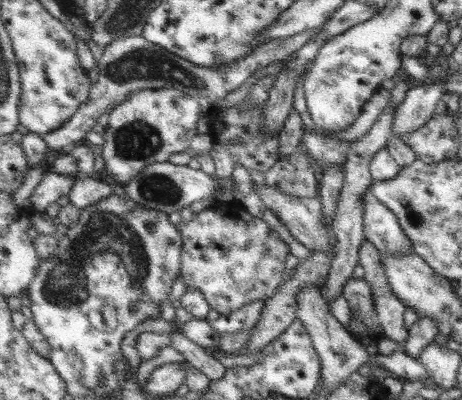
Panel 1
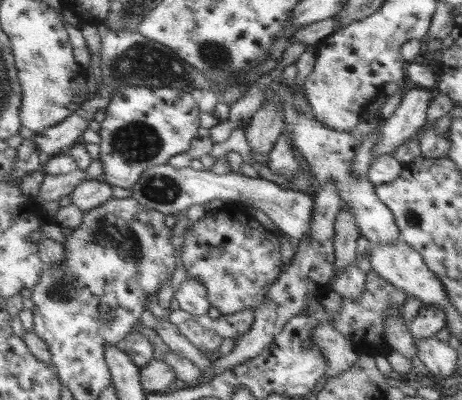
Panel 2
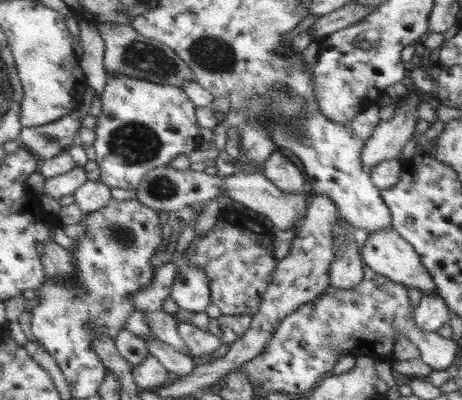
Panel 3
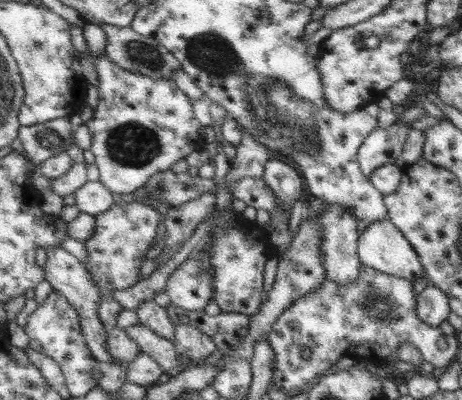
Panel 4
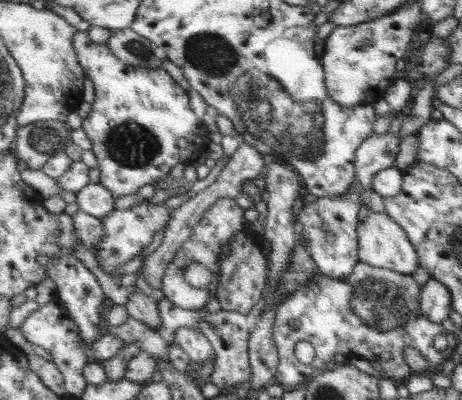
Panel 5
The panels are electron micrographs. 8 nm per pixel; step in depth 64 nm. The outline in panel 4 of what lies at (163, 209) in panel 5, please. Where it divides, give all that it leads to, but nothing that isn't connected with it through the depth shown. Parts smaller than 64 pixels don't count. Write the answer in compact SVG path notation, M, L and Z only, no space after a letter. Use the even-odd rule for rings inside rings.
M115 202L115 206L107 214L95 216L95 234L89 236L85 242L89 262L87 270L93 274L95 284L101 288L101 306L99 306L99 318L101 322L109 326L117 326L117 314L125 310L125 306L115 298L113 290L129 290L135 284L141 282L141 268L145 262L145 256L149 250L153 250L157 228L161 222L161 214L155 206L147 206L143 202Z

